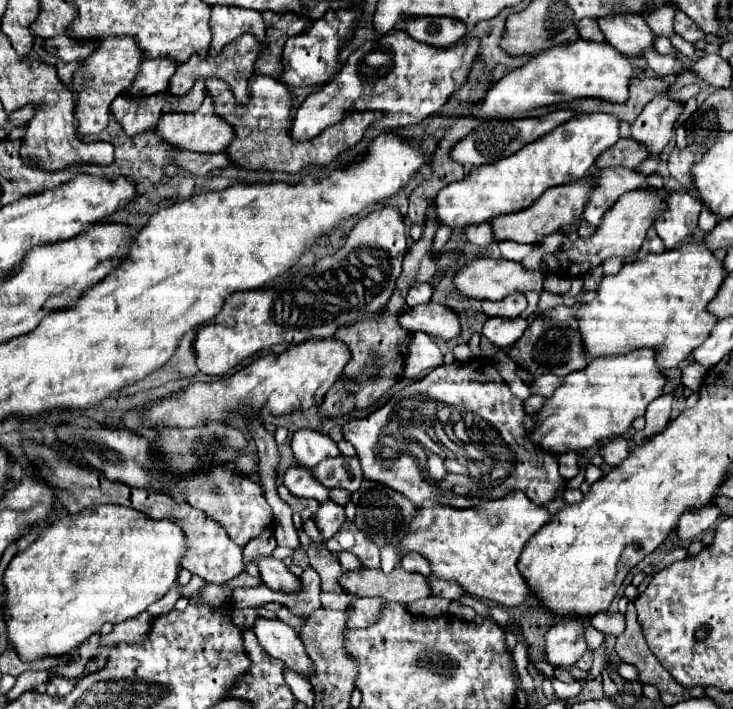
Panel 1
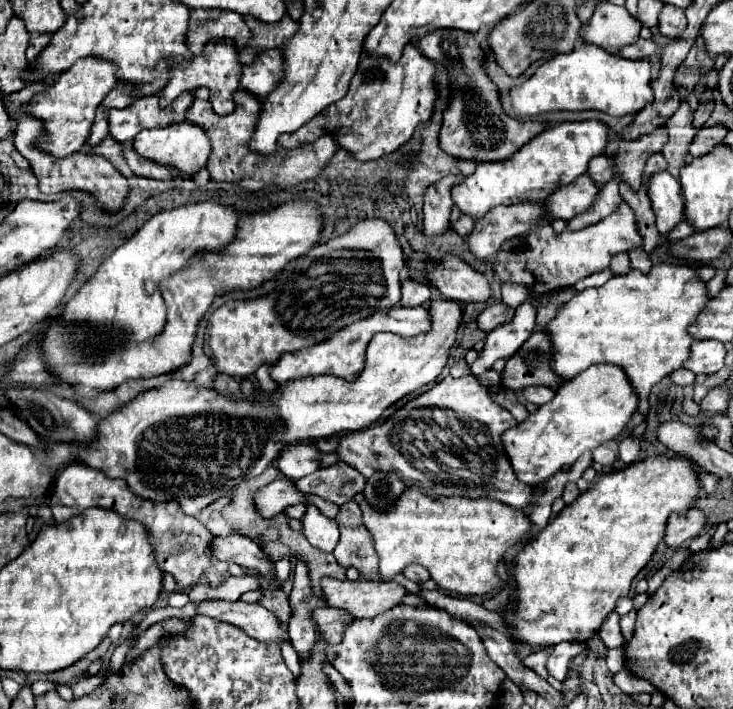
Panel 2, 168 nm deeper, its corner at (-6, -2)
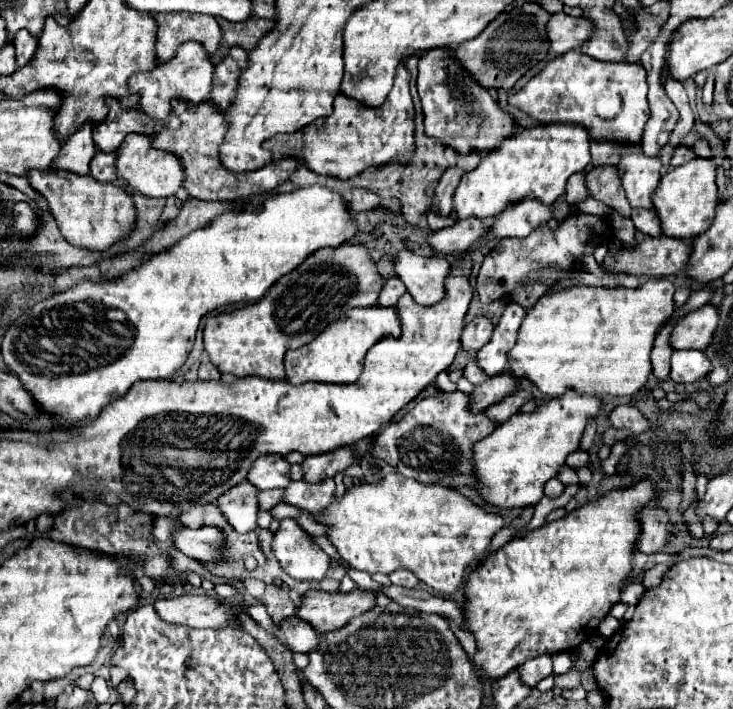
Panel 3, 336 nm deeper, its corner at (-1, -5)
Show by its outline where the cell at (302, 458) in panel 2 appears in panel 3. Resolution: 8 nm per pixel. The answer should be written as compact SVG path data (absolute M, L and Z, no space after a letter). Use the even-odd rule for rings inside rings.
M276 453L262 455L262 457L258 457L258 461L254 461L254 465L248 473L248 481L252 485L256 485L260 491L288 487L292 483L290 469L292 469L292 465L282 455L276 455Z

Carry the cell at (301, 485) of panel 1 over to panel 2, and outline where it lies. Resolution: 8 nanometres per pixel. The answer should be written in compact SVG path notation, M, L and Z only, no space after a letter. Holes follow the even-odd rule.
M275 478L273 482L269 482L267 486L259 488L253 494L253 502L255 502L257 512L265 520L273 520L287 506L291 506L295 502L305 502L305 496L307 494L299 492L295 482L289 482L287 478Z

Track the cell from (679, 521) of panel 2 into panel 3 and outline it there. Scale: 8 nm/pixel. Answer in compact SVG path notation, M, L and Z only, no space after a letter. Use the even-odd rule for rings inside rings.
M646 507L640 513L642 517L642 537L638 541L638 551L642 553L660 553L664 545L674 537L674 523L670 523L668 513L662 507Z

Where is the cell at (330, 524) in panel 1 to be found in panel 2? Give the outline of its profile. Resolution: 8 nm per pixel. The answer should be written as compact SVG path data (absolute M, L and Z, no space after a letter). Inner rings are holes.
M307 504L301 524L303 524L303 536L311 546L323 552L331 552L335 548L339 540L337 522L331 518L325 518L313 504Z

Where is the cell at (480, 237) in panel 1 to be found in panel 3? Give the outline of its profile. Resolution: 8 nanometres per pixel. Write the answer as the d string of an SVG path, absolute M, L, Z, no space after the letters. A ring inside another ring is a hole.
M428 209L426 217L428 217L428 227L430 227L432 231L444 229L444 227L451 226L455 223L451 217L440 217L440 215L436 213L436 209Z

